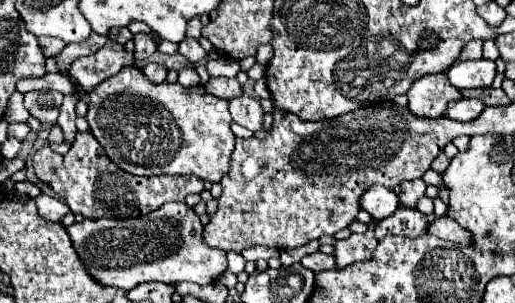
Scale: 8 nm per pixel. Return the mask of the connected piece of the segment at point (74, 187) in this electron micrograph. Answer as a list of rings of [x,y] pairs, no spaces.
[[[91,131],[77,133],[71,149],[65,155],[57,155],[49,145],[37,149],[33,155],[33,169],[39,181],[47,183],[73,213],[81,213],[85,219],[139,217],[159,209],[167,201],[185,201],[187,195],[203,191],[203,181],[193,175],[135,177],[121,171],[105,155]]]

